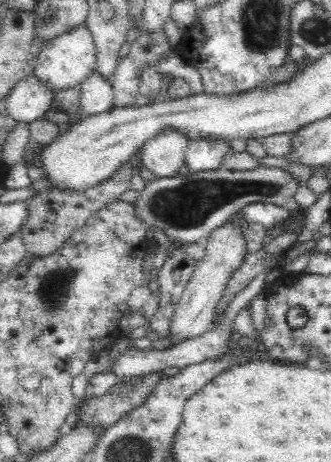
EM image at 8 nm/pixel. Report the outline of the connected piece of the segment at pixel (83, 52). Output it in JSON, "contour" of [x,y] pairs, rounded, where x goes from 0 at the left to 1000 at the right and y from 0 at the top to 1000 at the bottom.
{"contour":[[[254,52],[151,84],[115,115],[100,165],[133,184],[178,197],[245,184],[287,154],[293,108],[272,63]]]}

